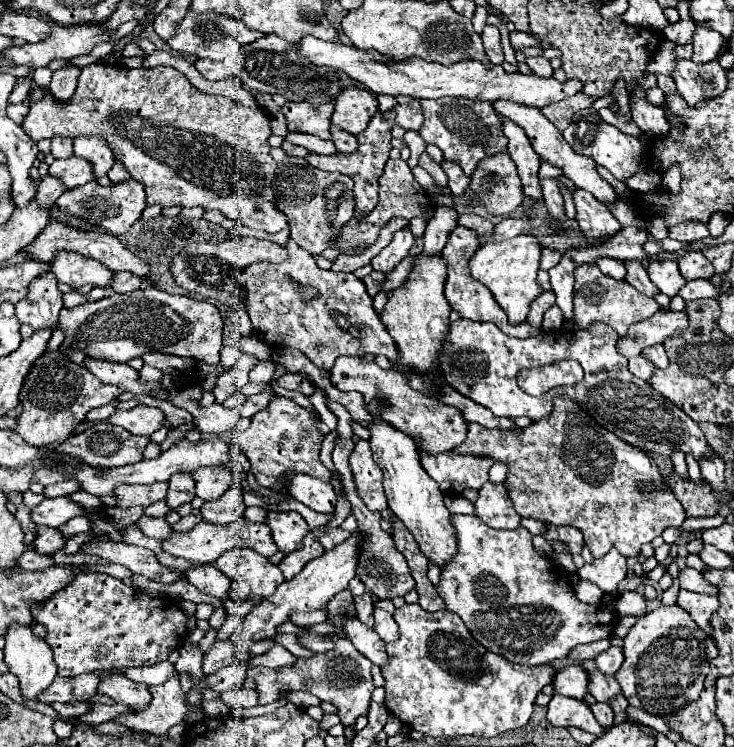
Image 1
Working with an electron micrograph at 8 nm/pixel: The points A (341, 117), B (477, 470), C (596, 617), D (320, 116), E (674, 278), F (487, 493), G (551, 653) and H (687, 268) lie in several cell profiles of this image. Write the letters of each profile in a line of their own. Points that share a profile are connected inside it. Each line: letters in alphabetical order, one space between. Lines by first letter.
A
B
C G
D
E
F
H

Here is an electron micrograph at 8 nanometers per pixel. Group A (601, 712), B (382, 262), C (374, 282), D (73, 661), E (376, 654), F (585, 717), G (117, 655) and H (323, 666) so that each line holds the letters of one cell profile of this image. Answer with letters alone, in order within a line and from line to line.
A
B
C
D G
E
F
H

